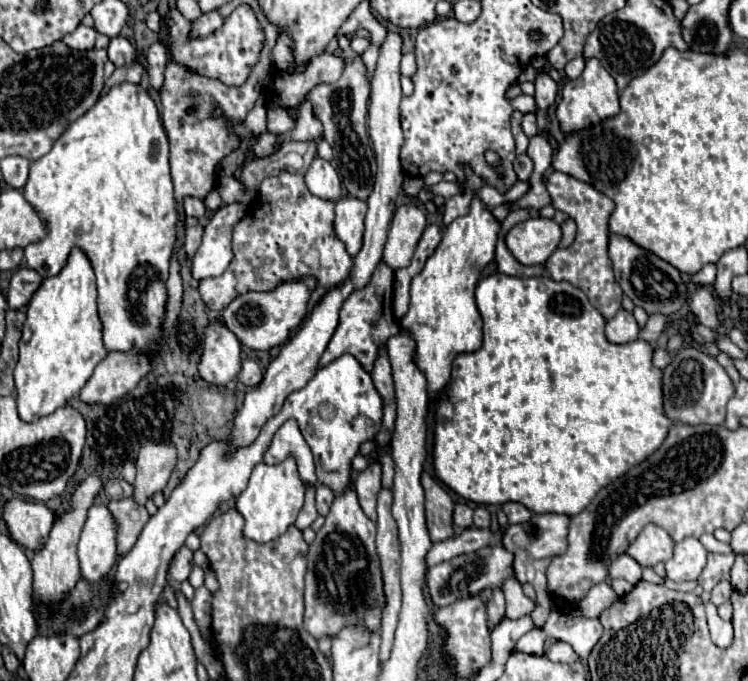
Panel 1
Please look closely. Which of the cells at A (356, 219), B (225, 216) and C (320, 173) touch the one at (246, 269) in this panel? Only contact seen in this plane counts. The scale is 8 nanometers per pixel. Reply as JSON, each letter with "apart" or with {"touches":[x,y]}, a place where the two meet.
{"A":{"touches":[335,236]},"B":{"touches":[231,249]},"C":{"touches":[314,194]}}

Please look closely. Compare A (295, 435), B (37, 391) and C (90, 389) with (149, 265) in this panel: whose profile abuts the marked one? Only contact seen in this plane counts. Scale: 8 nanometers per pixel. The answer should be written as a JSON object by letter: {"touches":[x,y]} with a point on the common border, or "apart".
{"A":"apart","B":{"touches":[95,287]},"C":{"touches":[133,351]}}

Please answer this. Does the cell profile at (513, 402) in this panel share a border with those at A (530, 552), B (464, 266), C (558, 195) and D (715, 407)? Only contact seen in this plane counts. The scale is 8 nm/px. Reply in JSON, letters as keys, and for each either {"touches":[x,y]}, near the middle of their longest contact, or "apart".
{"A":{"touches":[552,512]},"B":{"touches":[467,352]},"C":{"touches":[582,292]},"D":{"touches":[663,399]}}

